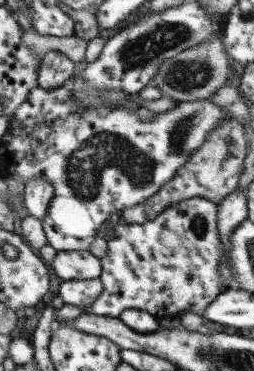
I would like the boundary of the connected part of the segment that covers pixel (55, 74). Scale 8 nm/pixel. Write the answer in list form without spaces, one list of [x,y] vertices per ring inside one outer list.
[[[48,52],[41,68],[40,87],[43,90],[55,90],[61,88],[70,81],[76,73],[77,64],[69,60],[65,54]]]

